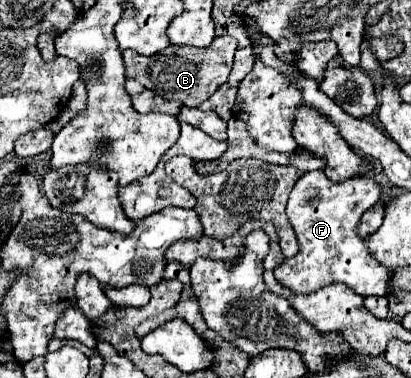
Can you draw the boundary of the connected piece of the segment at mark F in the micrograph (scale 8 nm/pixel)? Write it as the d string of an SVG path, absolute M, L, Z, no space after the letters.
M323 171L305 173L293 187L287 203L287 217L293 225L301 251L285 259L273 273L295 293L317 291L327 283L347 283L361 297L387 295L393 271L379 263L363 239L357 235L357 223L361 215L379 203L381 185L369 175L347 179L343 183L331 183Z

